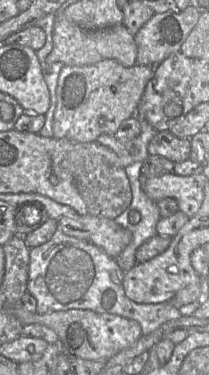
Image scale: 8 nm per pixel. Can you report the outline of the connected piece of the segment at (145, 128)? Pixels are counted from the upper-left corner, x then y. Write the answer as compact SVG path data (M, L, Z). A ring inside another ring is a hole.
M139 105L134 117L137 118L141 127L141 132L136 138L125 143L118 141L114 135L110 134L102 134L97 138L100 144L110 148L118 155L125 167L136 162L143 162L150 156L148 145L157 133L144 117L140 116Z

